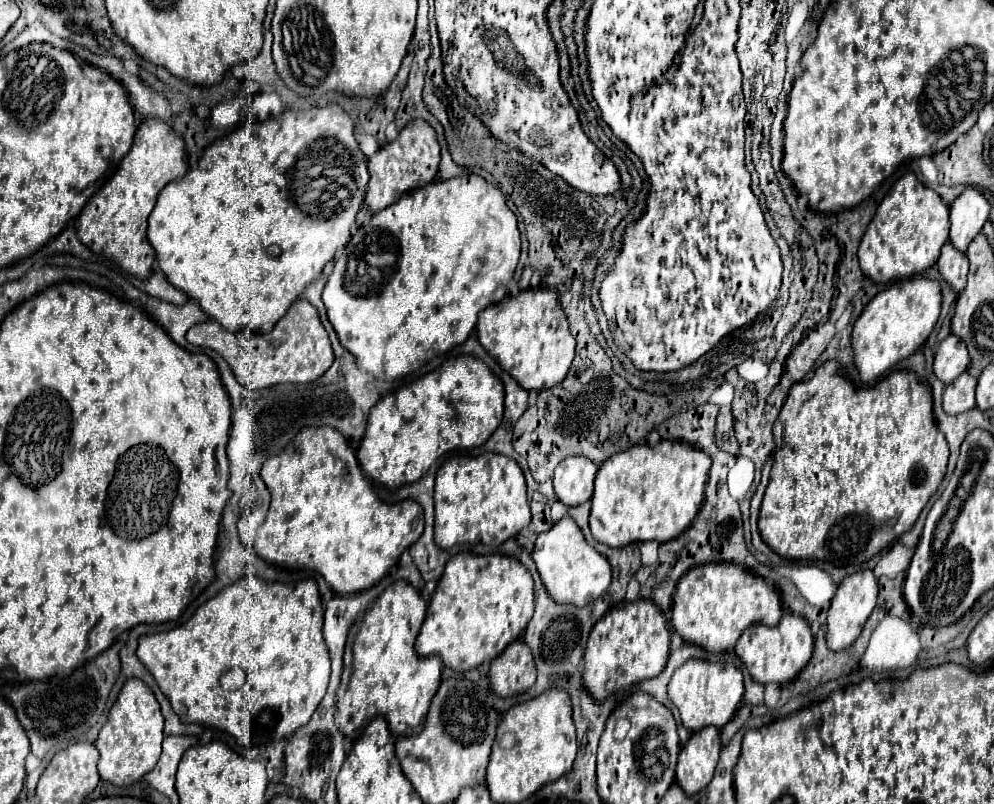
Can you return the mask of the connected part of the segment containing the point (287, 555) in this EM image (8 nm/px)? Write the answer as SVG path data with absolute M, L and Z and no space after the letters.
M304 428L294 442L278 456L262 464L260 476L272 494L270 510L258 528L254 556L270 564L284 564L290 568L308 568L324 576L336 594L356 594L372 588L384 574L398 564L400 554L410 548L424 530L422 508L414 500L402 500L394 506L380 502L372 484L362 474L358 458L350 444L338 430Z

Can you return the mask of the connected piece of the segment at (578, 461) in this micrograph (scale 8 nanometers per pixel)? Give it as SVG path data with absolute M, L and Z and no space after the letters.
M570 456L554 472L554 492L564 506L580 506L592 498L598 466L582 456Z

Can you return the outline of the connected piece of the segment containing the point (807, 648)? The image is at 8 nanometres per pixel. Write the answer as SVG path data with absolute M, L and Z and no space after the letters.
M786 612L782 616L782 620L778 622L778 626L774 626L774 628L762 626L762 624L748 626L742 632L734 650L736 650L738 658L742 660L742 664L746 666L746 670L750 672L754 682L758 682L758 684L774 682L774 684L786 686L800 674L800 670L810 660L812 646L814 646L814 636L810 632L808 622L798 614Z

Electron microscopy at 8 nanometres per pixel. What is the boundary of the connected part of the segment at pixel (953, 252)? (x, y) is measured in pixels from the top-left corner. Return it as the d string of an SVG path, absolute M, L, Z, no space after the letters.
M950 242L942 246L940 258L938 258L938 270L940 270L940 276L948 282L948 286L954 292L960 292L966 286L966 276L968 276L966 256L958 252Z

